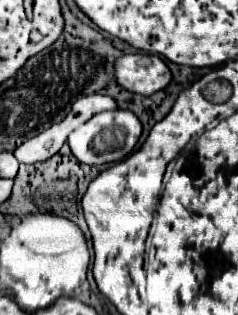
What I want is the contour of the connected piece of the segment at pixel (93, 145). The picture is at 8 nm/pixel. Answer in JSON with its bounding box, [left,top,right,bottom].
[67,110,141,166]

